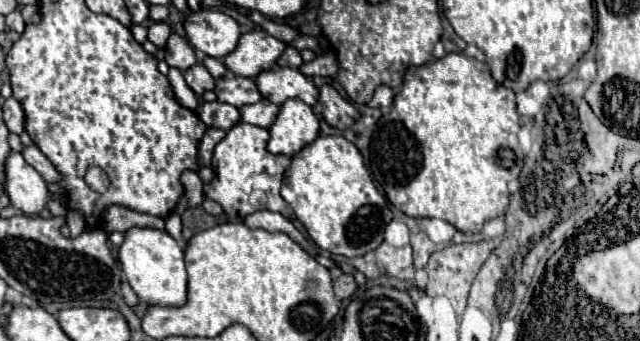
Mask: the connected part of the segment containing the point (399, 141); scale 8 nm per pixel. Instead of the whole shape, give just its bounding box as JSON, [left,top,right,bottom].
[371,52,523,232]

